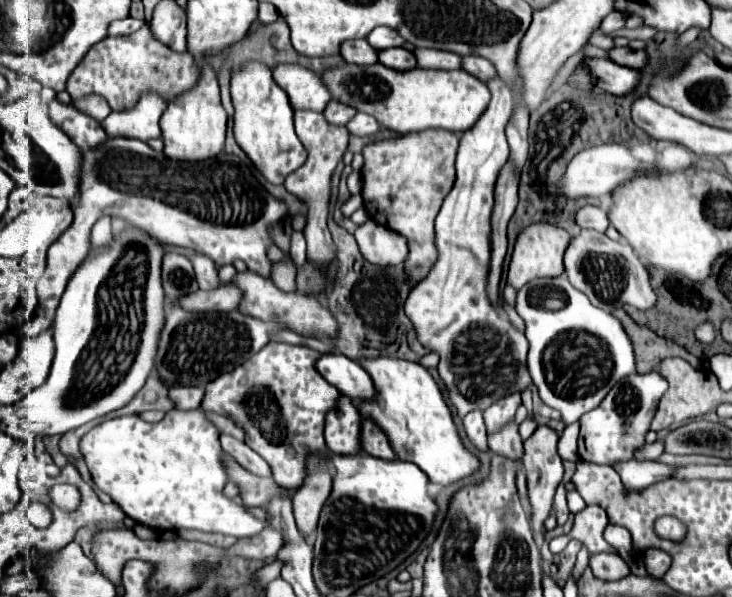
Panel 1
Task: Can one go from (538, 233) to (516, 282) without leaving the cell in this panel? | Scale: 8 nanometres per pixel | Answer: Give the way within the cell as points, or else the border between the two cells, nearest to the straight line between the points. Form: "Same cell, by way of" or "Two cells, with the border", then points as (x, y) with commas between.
Same cell, by way of (531, 257)

